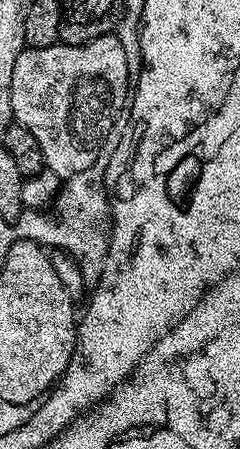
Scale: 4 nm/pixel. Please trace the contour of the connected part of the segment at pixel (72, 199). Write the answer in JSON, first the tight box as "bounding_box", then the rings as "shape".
{"bounding_box":[40,152,110,288],"shape":[[[102,152],[96,157],[94,164],[90,164],[90,168],[86,168],[86,172],[78,172],[74,176],[67,178],[55,198],[54,211],[56,210],[56,215],[45,217],[47,225],[40,226],[40,238],[44,238],[41,246],[66,251],[79,264],[82,280],[85,287],[88,288],[94,288],[100,282],[104,261],[108,255],[110,203],[108,201],[108,191],[104,189],[104,173],[107,167],[108,154]]]}

